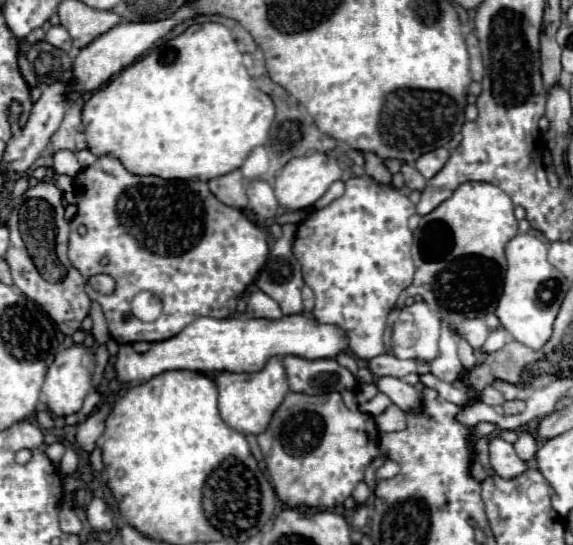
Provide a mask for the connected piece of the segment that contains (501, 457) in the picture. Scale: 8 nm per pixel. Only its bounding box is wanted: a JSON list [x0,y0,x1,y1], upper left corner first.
[489,437,527,479]

